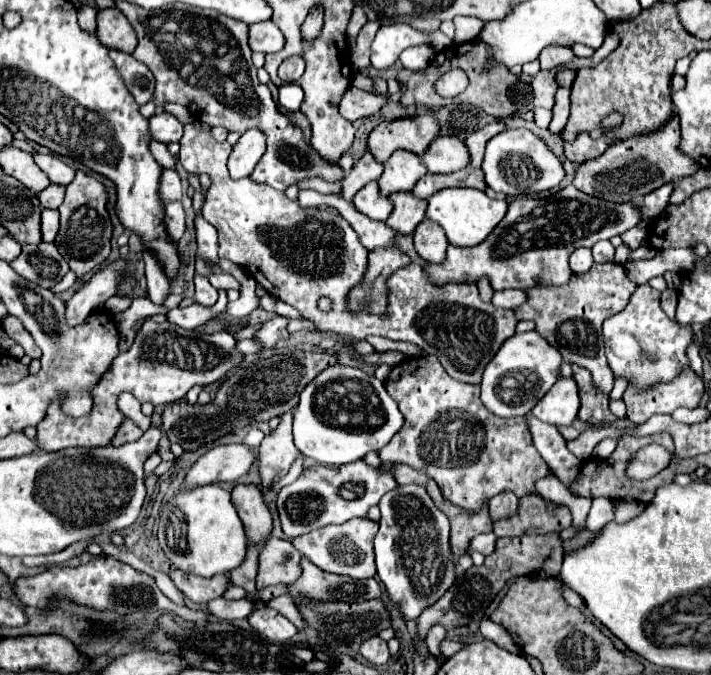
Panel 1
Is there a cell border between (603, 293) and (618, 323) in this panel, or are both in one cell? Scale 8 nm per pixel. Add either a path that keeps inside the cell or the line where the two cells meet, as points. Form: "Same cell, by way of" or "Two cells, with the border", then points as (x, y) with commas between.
Two cells, with the border (614, 376), (606, 357), (606, 350), (604, 349), (602, 325), (607, 318), (610, 318), (613, 314), (618, 314), (627, 306), (636, 285)

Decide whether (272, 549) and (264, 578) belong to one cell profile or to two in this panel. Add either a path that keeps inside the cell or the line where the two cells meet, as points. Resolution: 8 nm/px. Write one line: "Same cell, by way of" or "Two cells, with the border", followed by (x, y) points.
Same cell, by way of (268, 564)

